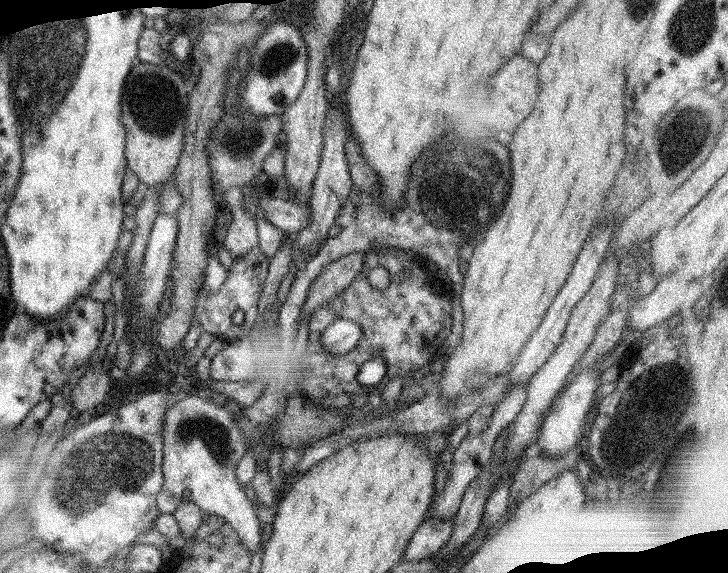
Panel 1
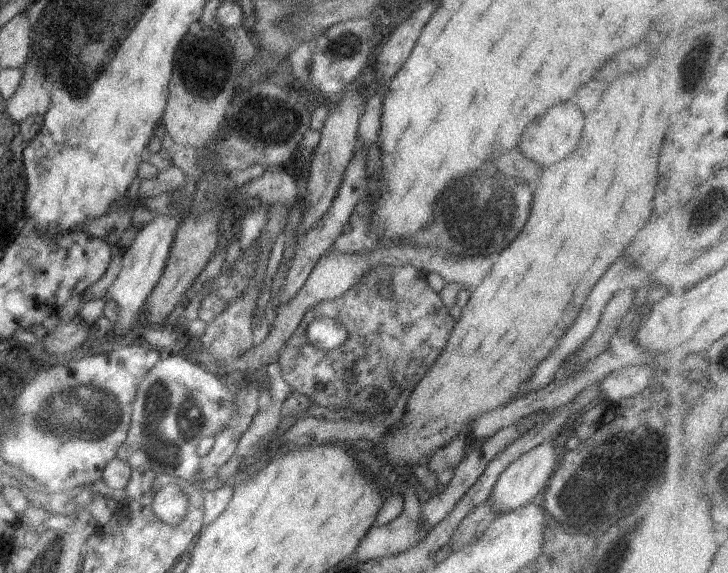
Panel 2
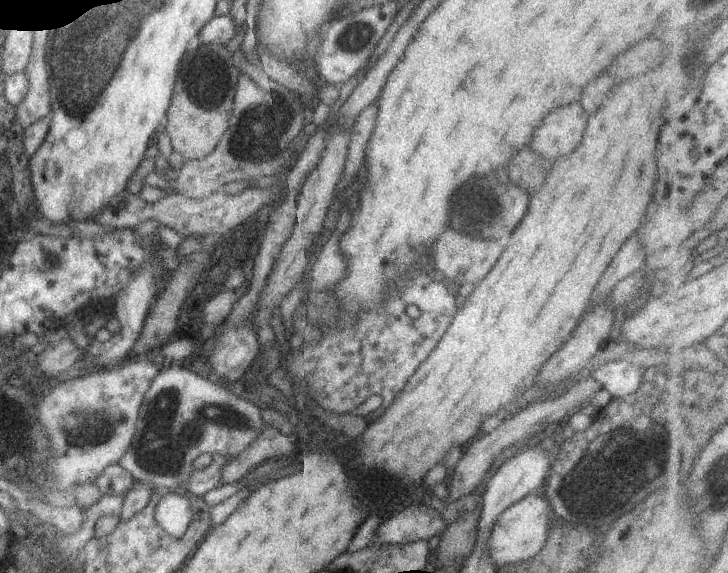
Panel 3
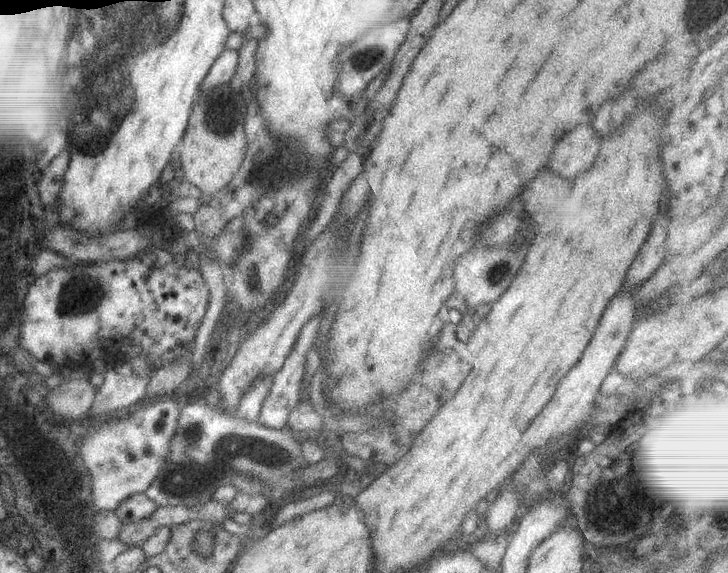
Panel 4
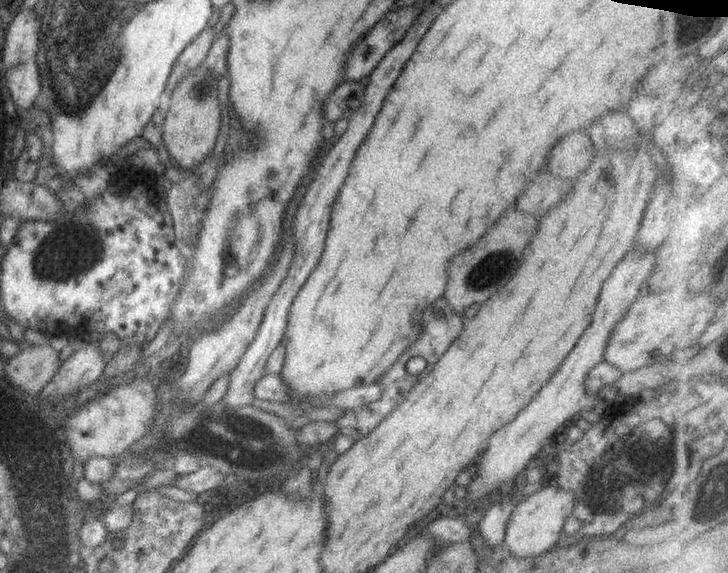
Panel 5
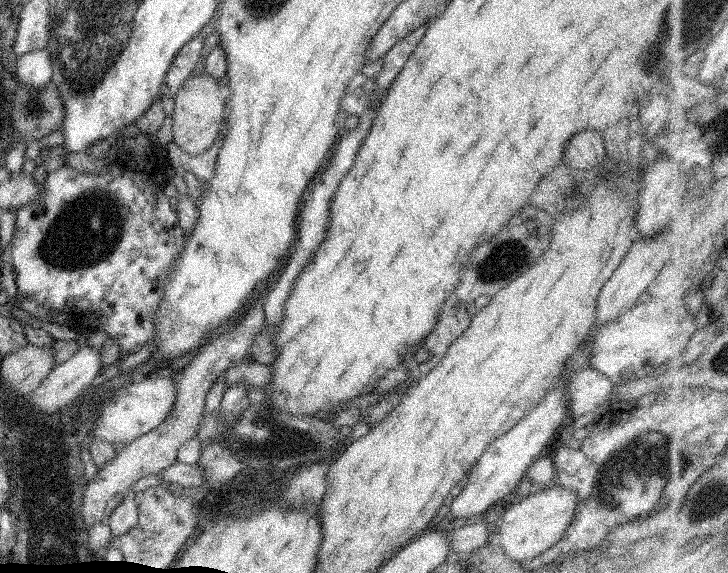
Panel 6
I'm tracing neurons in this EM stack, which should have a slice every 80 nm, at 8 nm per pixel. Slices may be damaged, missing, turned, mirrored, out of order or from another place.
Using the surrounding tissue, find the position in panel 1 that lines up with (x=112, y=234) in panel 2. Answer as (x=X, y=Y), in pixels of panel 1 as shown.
(x=107, y=290)

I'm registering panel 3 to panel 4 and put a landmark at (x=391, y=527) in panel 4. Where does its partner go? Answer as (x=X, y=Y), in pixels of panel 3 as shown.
(x=362, y=487)

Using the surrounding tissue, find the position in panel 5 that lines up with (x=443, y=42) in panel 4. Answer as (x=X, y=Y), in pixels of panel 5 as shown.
(x=435, y=38)

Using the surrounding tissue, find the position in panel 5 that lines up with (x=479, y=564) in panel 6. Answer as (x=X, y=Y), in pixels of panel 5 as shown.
(x=485, y=556)

